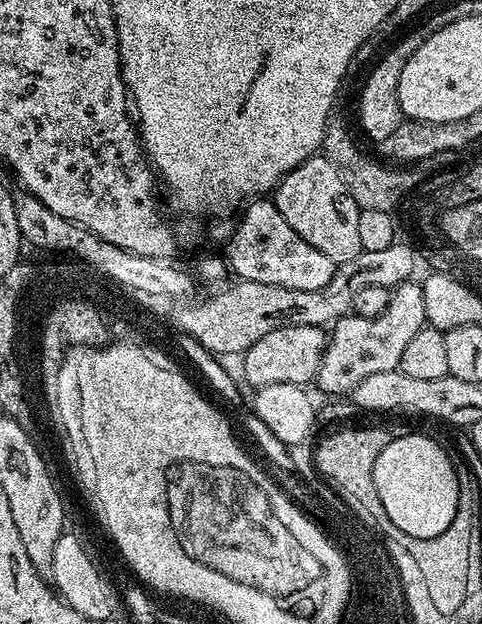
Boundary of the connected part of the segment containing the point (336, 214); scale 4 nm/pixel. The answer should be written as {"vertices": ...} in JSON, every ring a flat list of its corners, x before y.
{"vertices":[[303,163,279,180,273,191,273,202,281,217,289,221,289,229,317,249,317,253,325,253,325,257,329,257,336,265,351,261,364,251,357,229,361,208,355,203,339,203,339,209,337,203,321,203,321,191,311,191,309,165]]}

